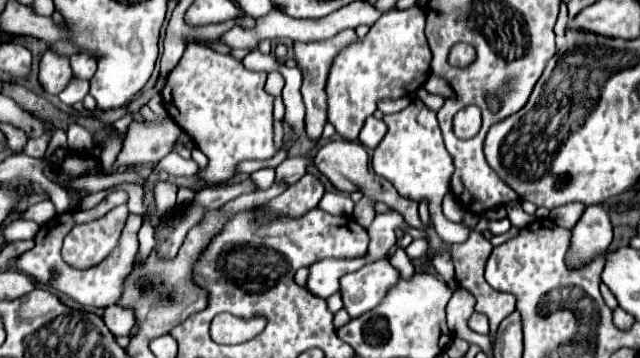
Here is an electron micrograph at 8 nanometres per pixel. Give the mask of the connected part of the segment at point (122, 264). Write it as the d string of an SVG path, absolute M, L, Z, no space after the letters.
M113 190L101 204L97 204L95 208L91 210L69 210L69 212L63 212L63 214L57 214L55 218L51 218L51 222L43 224L35 236L35 246L25 252L23 256L19 256L17 260L17 266L21 272L33 276L35 280L43 282L43 284L49 284L53 286L55 290L67 294L69 298L73 298L75 302L83 304L83 306L97 306L97 308L105 308L105 306L111 306L117 302L119 298L119 290L123 286L123 278L131 272L131 266L135 262L135 254L137 254L137 248L139 248L139 242L137 242L137 232L141 228L141 216L137 214L129 214L129 220L127 220L127 226L123 230L123 236L119 240L119 246L117 250L111 252L111 256L107 256L103 262L99 262L97 266L91 266L87 270L81 270L81 268L73 268L69 264L63 262L61 258L61 242L65 238L65 234L73 228L73 224L79 224L79 222L87 222L87 220L93 220L93 218L101 218L103 214L107 214L109 210L122 204L126 204L128 196L121 190Z

